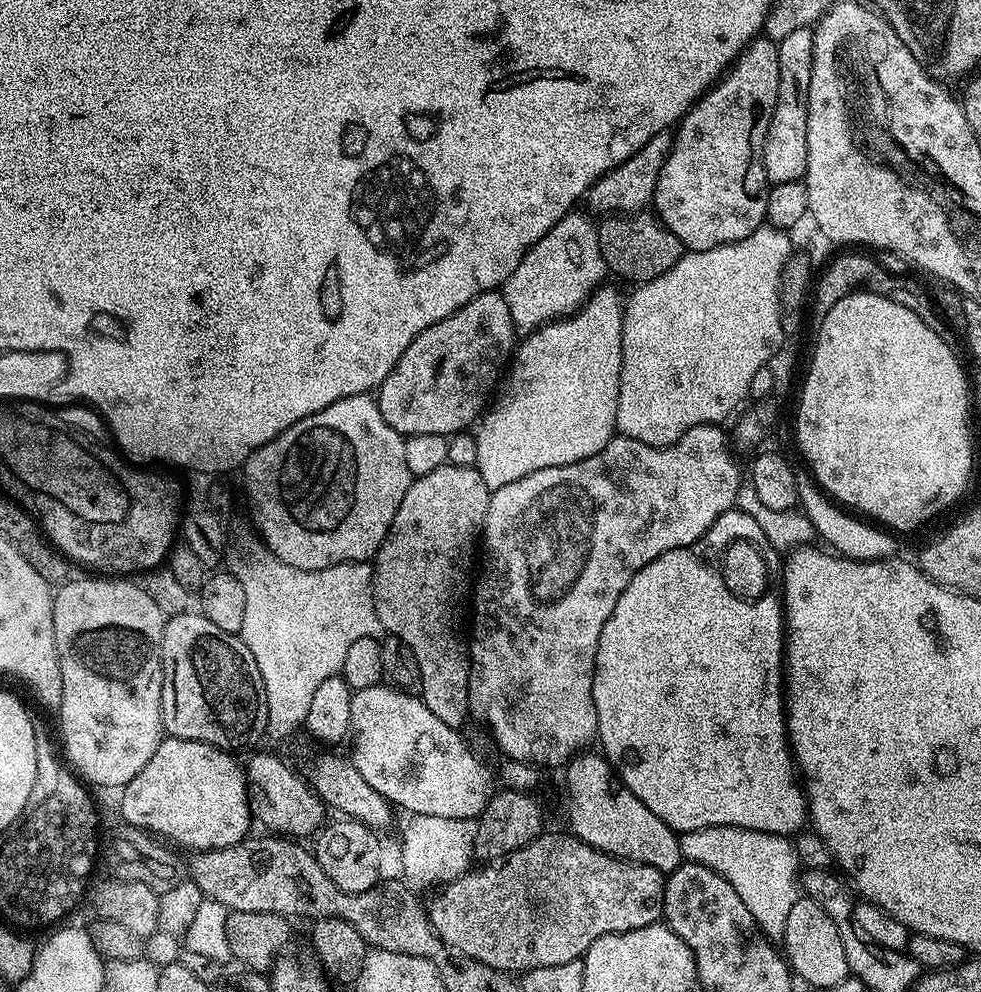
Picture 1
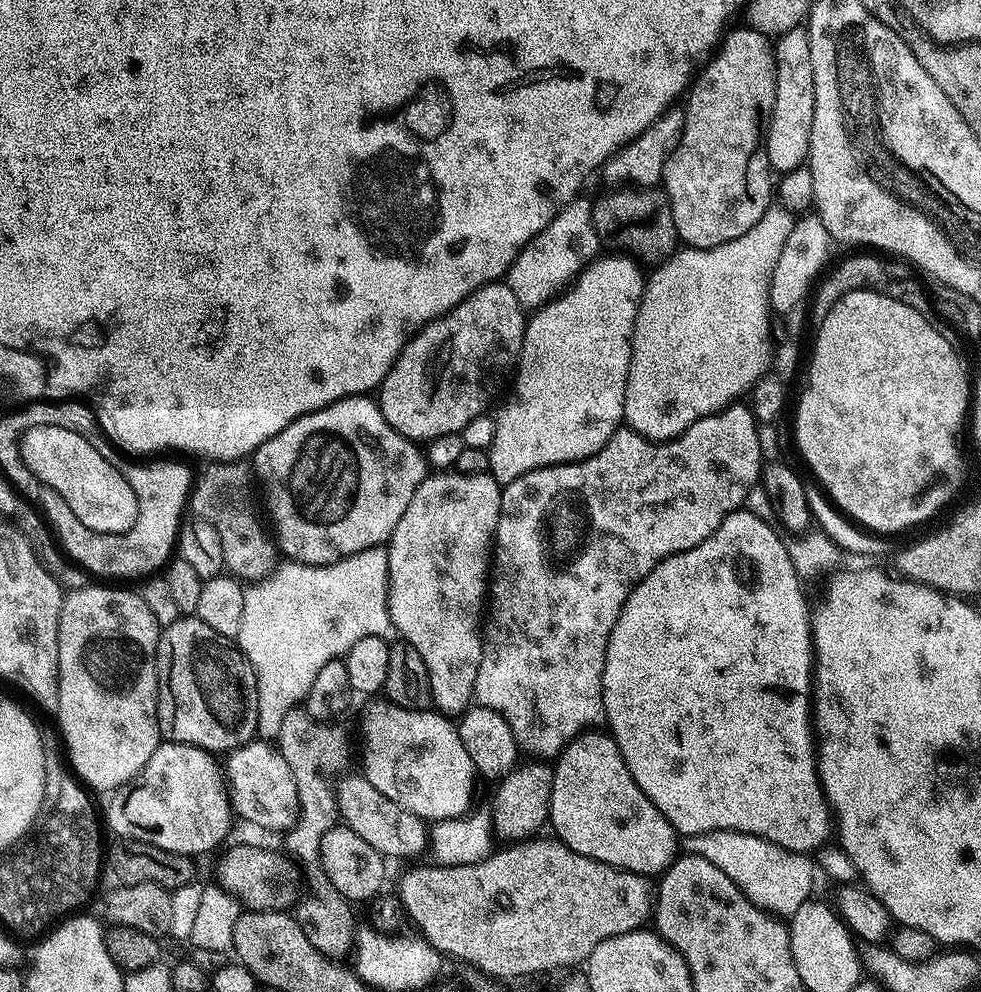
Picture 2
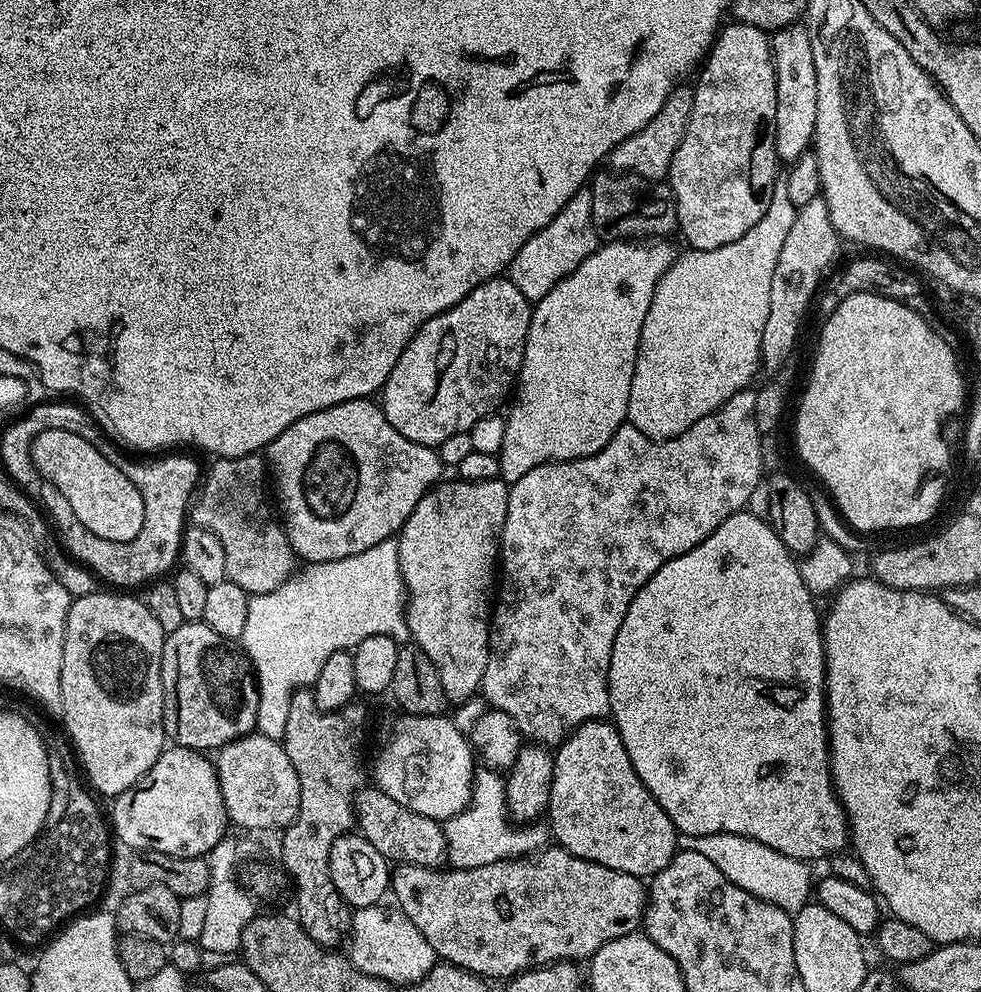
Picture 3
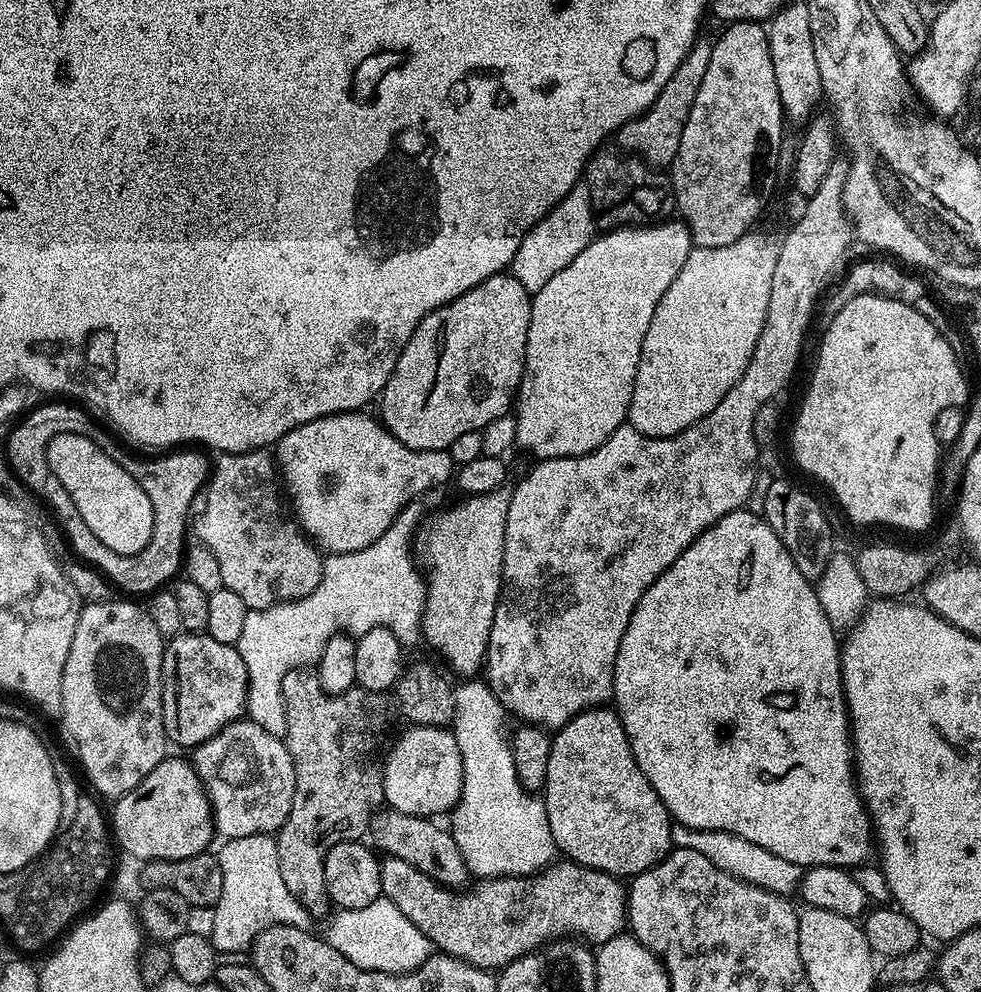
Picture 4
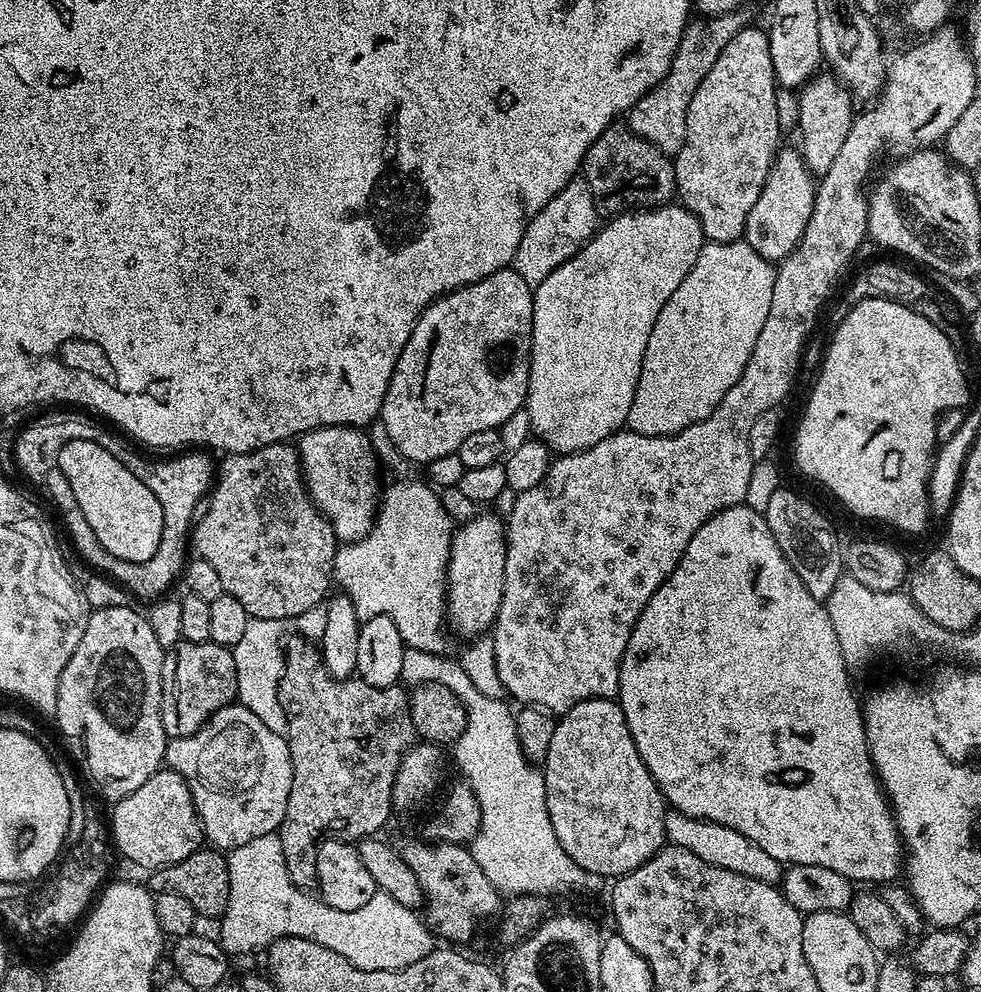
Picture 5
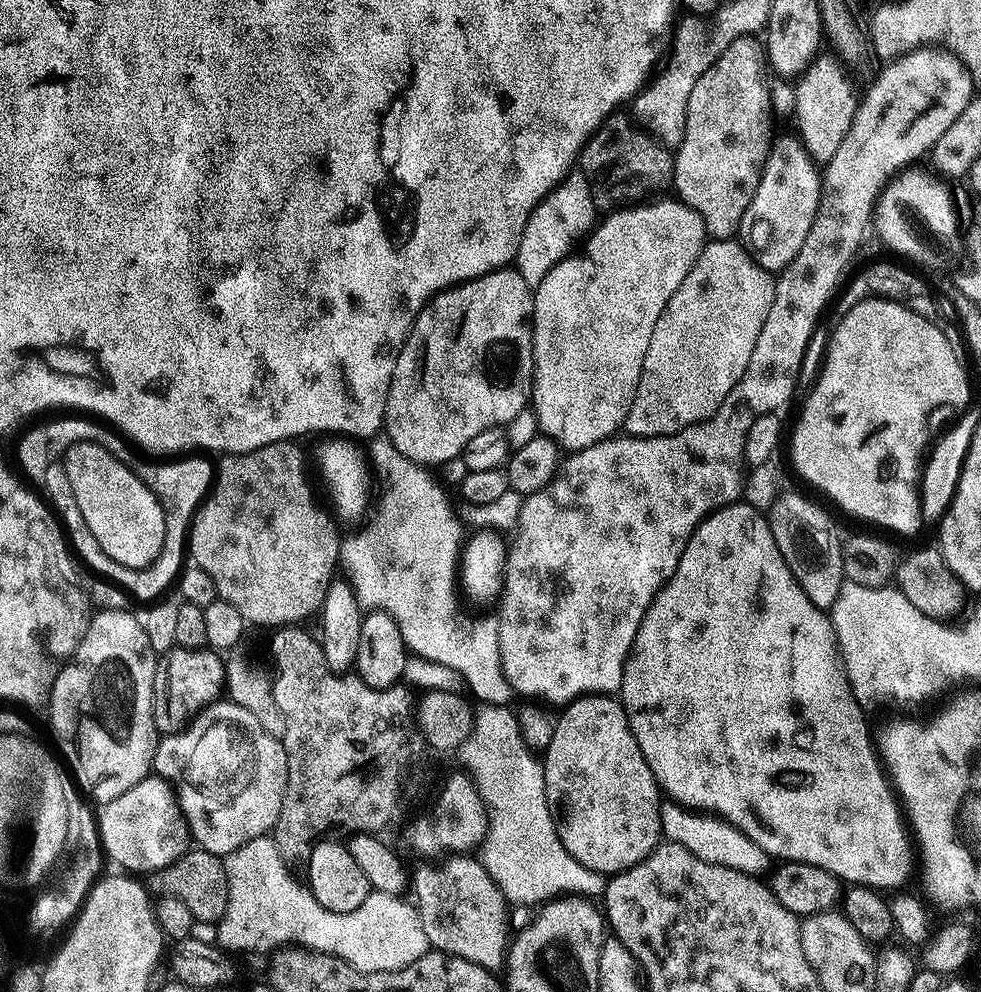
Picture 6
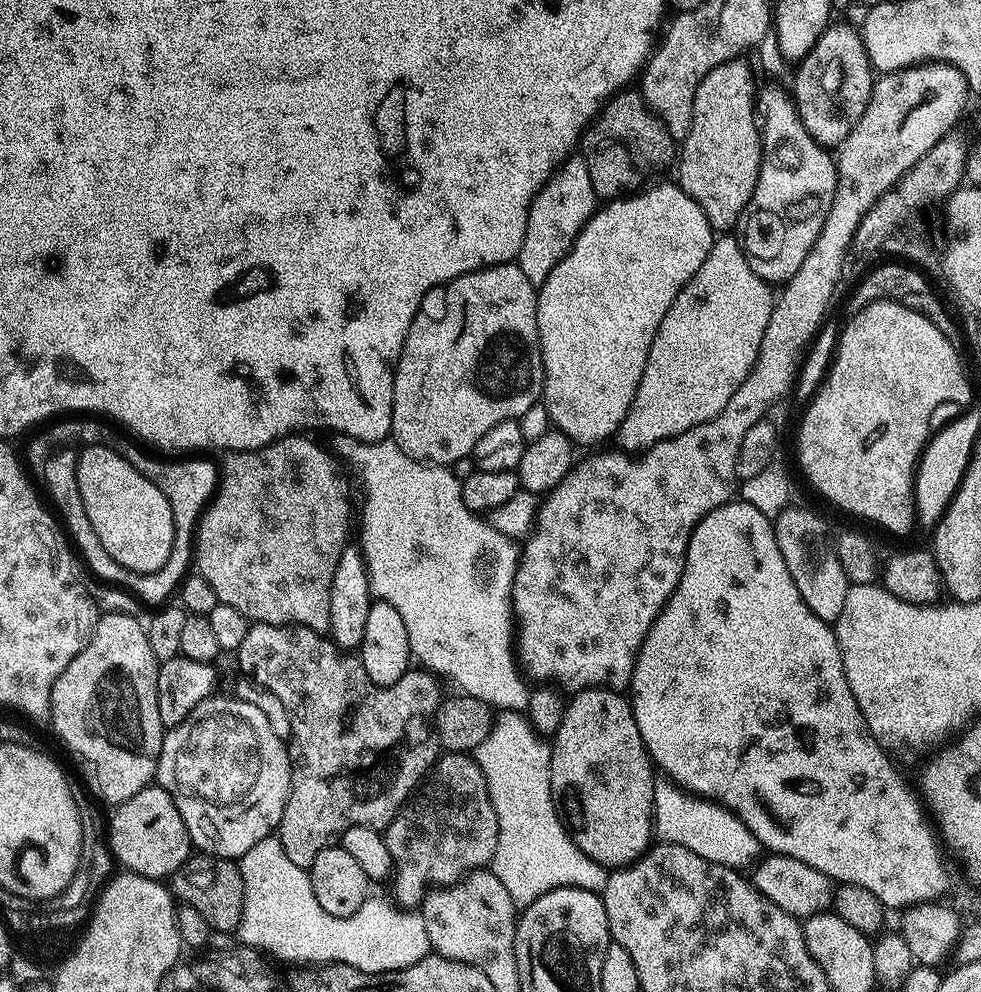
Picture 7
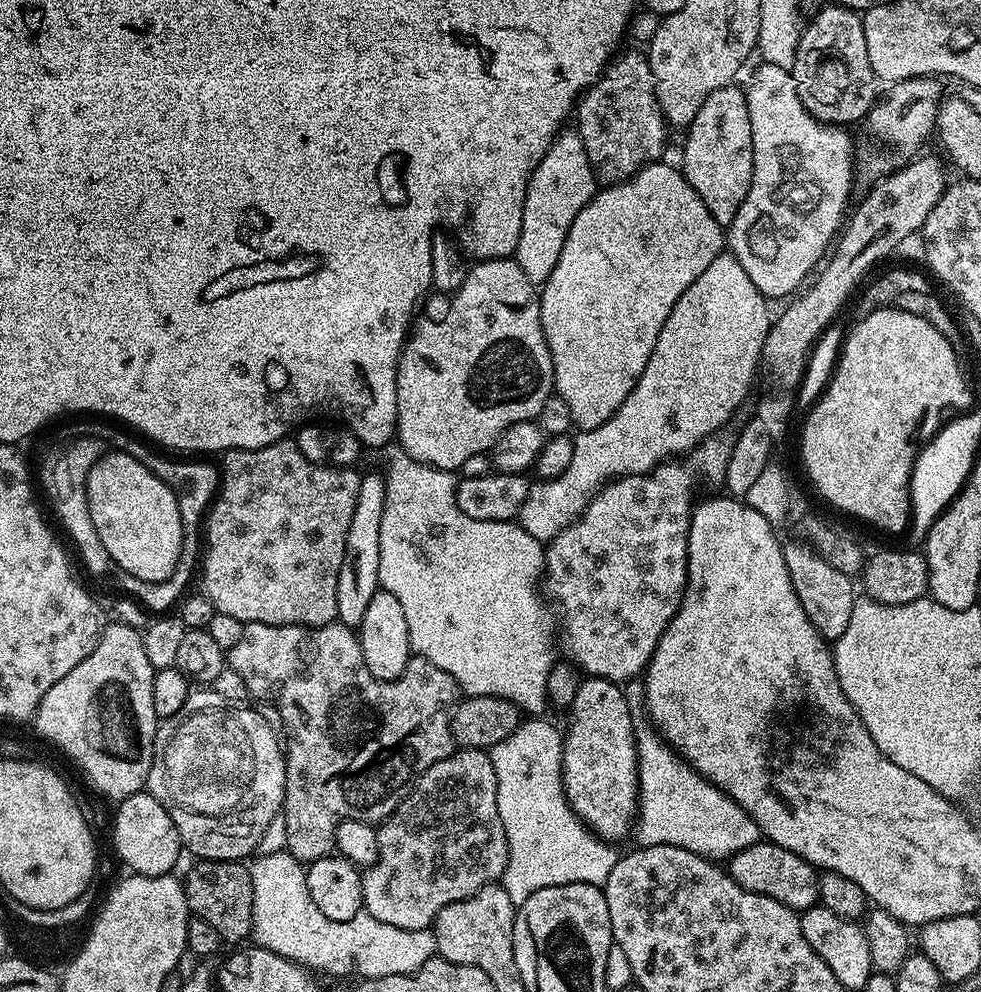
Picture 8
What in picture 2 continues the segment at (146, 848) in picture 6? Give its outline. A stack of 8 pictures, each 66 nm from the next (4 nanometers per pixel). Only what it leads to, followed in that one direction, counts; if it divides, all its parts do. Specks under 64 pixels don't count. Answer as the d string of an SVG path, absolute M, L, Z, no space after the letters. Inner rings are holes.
M161 742L150 754L146 766L128 783L111 793L112 801L108 804L106 828L113 832L113 837L125 840L141 840L158 846L167 852L177 852L183 856L199 857L199 852L208 852L216 848L228 836L234 821L234 809L226 783L226 772L213 753L198 746Z

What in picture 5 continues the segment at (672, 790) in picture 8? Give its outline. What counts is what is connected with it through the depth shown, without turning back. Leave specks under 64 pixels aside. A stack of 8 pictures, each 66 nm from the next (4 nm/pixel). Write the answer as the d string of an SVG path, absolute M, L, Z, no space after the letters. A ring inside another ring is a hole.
M675 810L665 811L664 821L666 840L671 847L690 850L690 854L698 854L698 858L702 858L702 862L710 862L710 866L722 866L722 870L734 870L734 874L742 874L746 878L754 878L767 884L781 883L781 864L770 858L770 854L766 854L762 846L738 834L738 830L730 830L713 820L693 820L692 817Z

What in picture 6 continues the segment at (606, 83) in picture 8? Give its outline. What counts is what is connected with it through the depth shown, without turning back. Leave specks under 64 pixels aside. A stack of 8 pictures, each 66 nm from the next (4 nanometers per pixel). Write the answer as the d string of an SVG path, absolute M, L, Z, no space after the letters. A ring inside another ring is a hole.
M617 110L603 120L599 130L585 142L580 151L579 171L592 183L592 197L601 205L640 202L656 194L651 192L672 184L673 153L647 127L641 127L624 110Z

